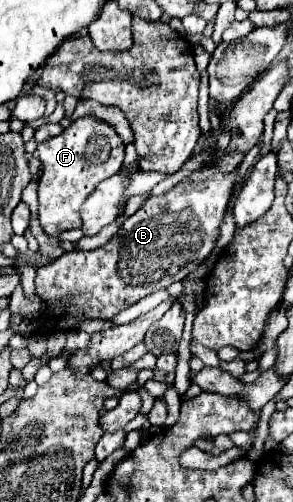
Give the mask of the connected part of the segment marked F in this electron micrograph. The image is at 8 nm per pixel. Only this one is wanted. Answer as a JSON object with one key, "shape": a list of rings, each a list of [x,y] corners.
{"shape":[[[79,118],[59,136],[37,146],[41,158],[39,178],[39,222],[47,236],[59,238],[61,232],[81,228],[81,206],[99,182],[117,174],[123,166],[125,146],[115,130],[97,118]]]}

